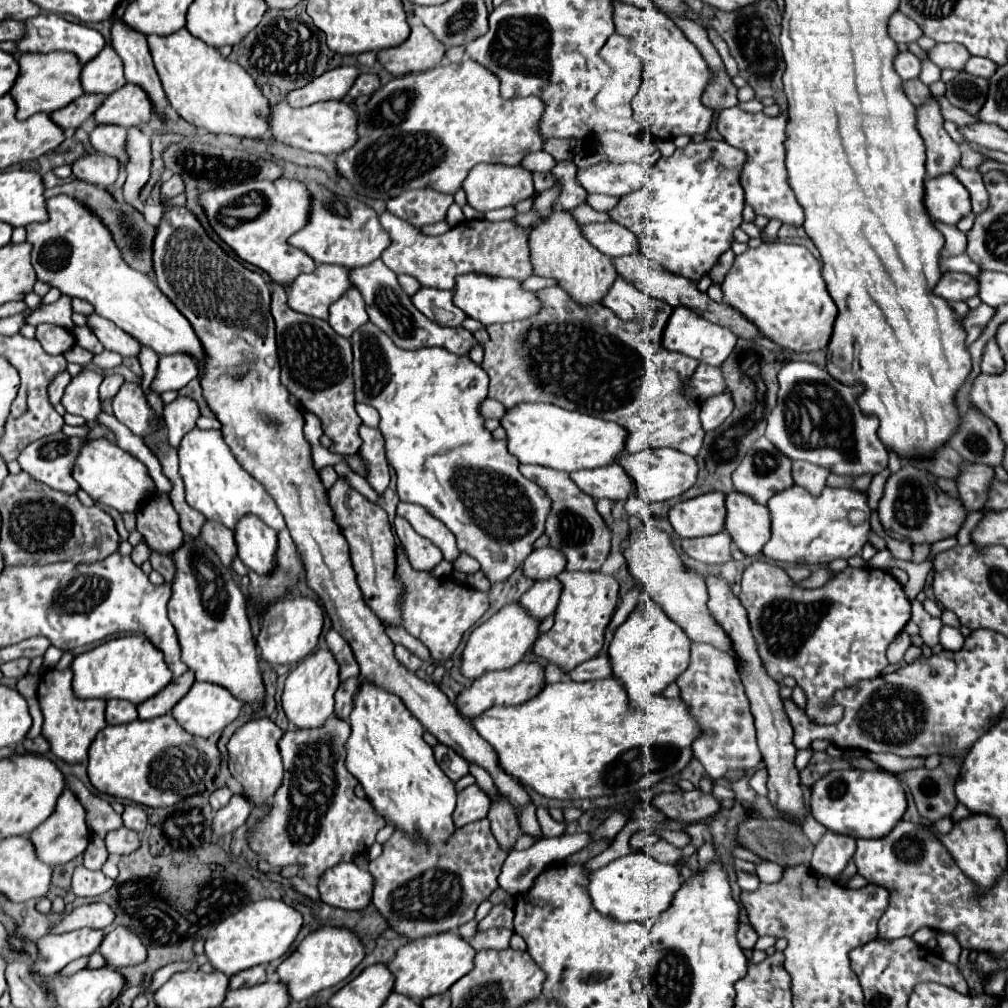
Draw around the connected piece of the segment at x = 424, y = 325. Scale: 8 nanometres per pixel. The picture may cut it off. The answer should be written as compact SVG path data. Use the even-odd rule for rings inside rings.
M374 261L368 267L358 267L358 269L350 269L352 277L354 277L354 287L362 293L364 301L366 301L366 311L370 321L382 329L392 341L394 345L398 345L400 349L422 349L422 347L442 347L448 349L454 355L468 355L472 351L472 347L478 345L476 337L466 331L464 327L442 327L436 321L430 321L428 317L424 317L410 301L410 297L400 289L396 275L390 273L390 269L386 269L386 265L382 265L382 261Z

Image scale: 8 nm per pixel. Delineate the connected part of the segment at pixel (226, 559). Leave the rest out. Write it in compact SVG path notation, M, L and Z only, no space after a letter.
M206 521L206 525L202 527L202 539L208 543L208 547L214 549L222 565L226 569L232 569L232 561L238 553L234 531L226 529L224 525L218 525L216 521Z

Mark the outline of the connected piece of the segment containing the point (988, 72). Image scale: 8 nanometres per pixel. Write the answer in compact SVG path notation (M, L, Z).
M970 57L970 61L966 63L966 69L964 71L970 71L972 75L990 79L996 69L998 69L998 65L994 65L994 61L990 61L986 57Z

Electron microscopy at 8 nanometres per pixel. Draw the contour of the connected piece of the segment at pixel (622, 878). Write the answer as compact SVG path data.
M636 851L614 859L606 867L594 871L588 883L592 905L606 917L616 921L648 921L670 907L674 893L680 889L682 877L674 865L654 861L646 851Z

